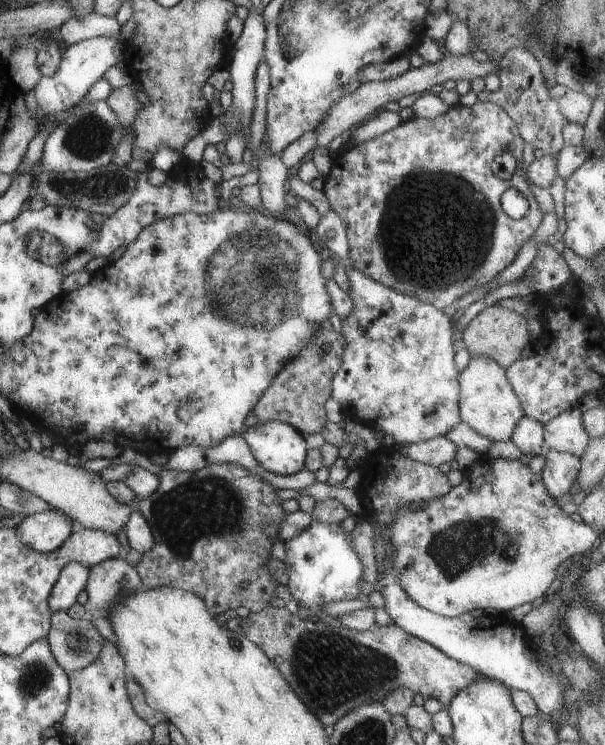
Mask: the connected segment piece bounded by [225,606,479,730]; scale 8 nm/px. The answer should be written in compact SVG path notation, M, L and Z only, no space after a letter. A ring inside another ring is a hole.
M263 607L260 611L255 611L254 613L249 613L245 617L234 617L226 622L226 628L238 635L245 637L249 642L252 642L257 648L260 648L263 651L263 654L275 665L275 668L282 674L282 677L285 679L285 682L292 688L292 691L299 697L299 700L309 708L310 712L313 712L319 722L325 726L326 729L330 729L333 726L336 720L339 720L344 714L347 714L349 711L356 709L359 705L377 703L384 699L384 696L395 690L397 687L405 687L414 692L414 694L421 694L421 696L426 699L435 699L438 700L445 708L451 702L451 699L459 690L463 687L466 687L470 682L473 682L479 675L475 672L470 666L466 664L457 662L452 658L449 658L446 654L443 654L440 650L437 650L434 646L431 646L428 642L424 640L419 640L419 638L408 635L402 628L395 626L393 623L385 626L373 624L363 632L357 632L354 630L349 630L339 624L332 624L325 626L321 623L320 620L316 618L316 621L311 621L308 619L303 620L299 619L297 615L293 615L285 609L285 607Z

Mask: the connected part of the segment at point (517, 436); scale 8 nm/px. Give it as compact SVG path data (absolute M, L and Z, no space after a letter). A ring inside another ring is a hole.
M525 414L516 422L510 439L522 454L533 457L544 451L542 424Z

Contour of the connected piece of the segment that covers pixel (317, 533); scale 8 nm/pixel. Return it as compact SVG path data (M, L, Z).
M312 523L288 541L284 541L286 572L289 575L287 588L299 607L309 608L311 616L317 616L319 606L338 600L351 600L359 592L359 581L362 580L362 566L358 554L351 548L350 533L343 533L338 523Z

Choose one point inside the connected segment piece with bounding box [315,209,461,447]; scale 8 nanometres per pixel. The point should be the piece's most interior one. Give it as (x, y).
(397, 354)

